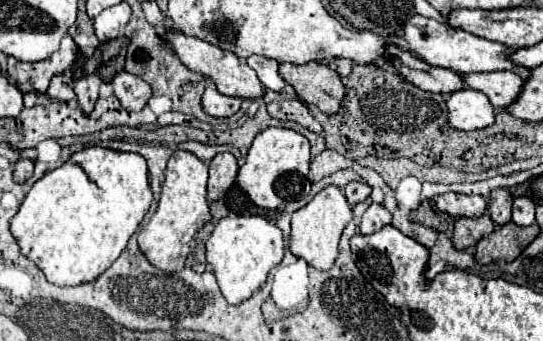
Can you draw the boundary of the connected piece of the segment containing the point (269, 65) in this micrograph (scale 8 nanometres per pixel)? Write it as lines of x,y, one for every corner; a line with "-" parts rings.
251,55
247,59
247,63
249,63
249,67
253,67
257,71
257,77
261,79
265,89
281,91
285,87
285,79
281,79
281,75
279,75
279,61
261,57
261,55

